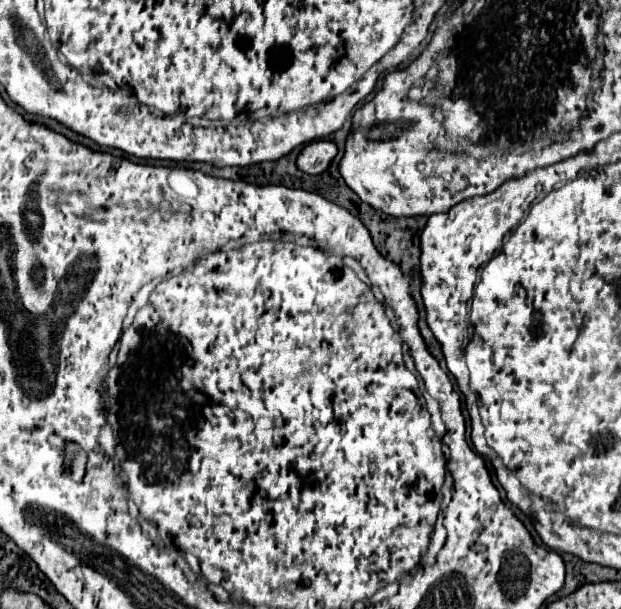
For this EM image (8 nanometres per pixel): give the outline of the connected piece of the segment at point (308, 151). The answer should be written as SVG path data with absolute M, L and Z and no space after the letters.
M316 140L312 144L306 144L300 150L296 164L302 172L316 176L316 174L322 174L328 168L328 164L334 160L336 154L338 154L338 148L336 148L334 142Z

